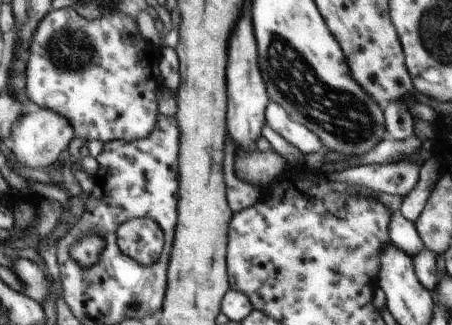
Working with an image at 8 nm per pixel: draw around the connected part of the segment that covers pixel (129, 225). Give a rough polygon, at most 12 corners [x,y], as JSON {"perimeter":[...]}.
{"perimeter":[[135,218],[117,230],[118,248],[142,266],[163,251],[162,229]]}

